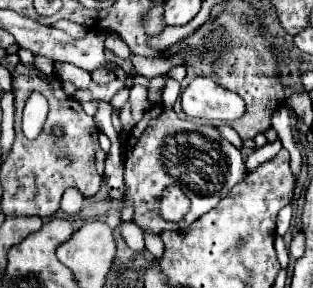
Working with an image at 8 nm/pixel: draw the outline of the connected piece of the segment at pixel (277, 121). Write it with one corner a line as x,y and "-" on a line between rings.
278,108
272,114
272,128
278,132
278,138
282,140
282,144
292,144
294,142
294,134
292,134
292,116
288,108

